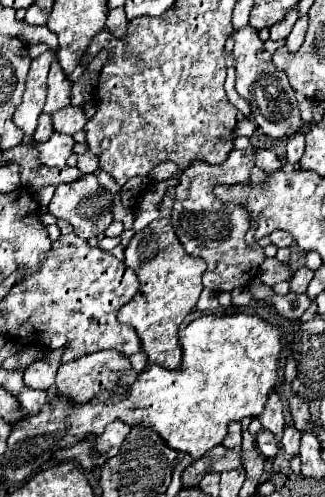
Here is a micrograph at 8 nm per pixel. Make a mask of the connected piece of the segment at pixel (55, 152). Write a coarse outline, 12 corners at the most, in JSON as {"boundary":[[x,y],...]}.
{"boundary":[[54,133],[38,145],[40,163],[66,167],[76,141]]}

